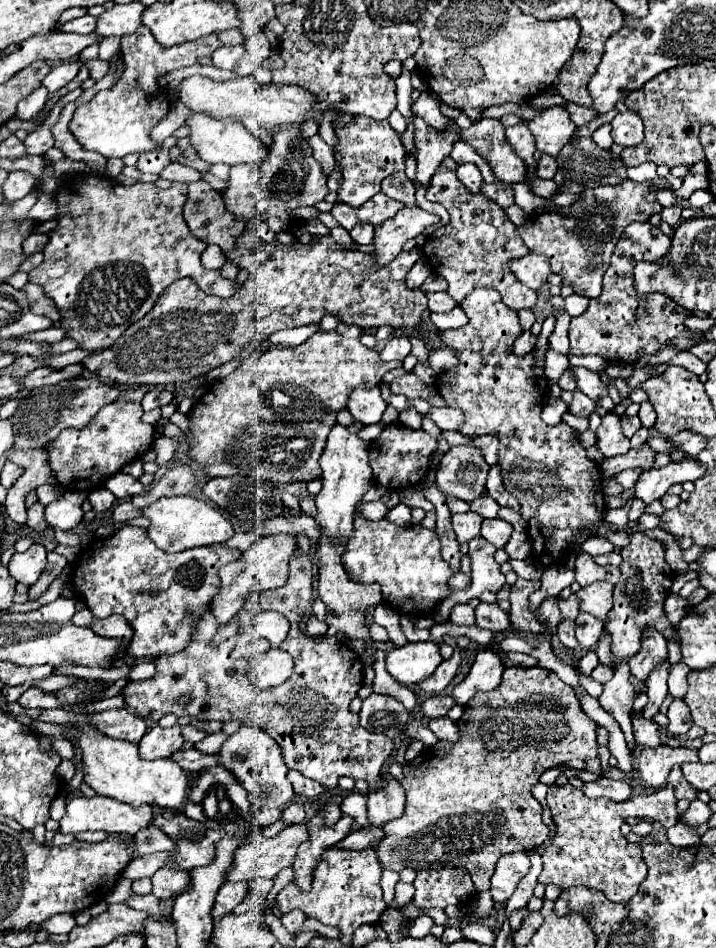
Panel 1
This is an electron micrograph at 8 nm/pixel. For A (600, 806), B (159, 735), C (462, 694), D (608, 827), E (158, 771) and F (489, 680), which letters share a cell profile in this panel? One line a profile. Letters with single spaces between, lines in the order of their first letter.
A D
B
C F
E

